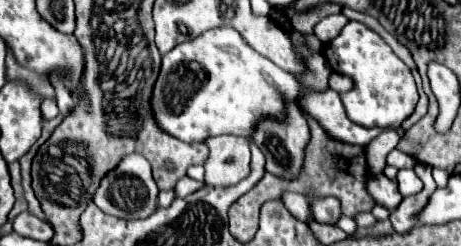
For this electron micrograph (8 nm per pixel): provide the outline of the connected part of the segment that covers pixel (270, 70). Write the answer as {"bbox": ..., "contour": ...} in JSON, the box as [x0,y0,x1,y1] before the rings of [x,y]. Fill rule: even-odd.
{"bbox":[149,28,381,146],"contour":[[[213,28],[201,34],[201,38],[193,38],[193,42],[181,42],[169,54],[165,54],[163,66],[153,86],[153,94],[149,102],[151,102],[151,110],[153,110],[153,118],[157,126],[161,126],[161,130],[165,130],[169,136],[179,138],[183,142],[205,142],[207,138],[221,136],[221,134],[251,138],[259,122],[269,120],[269,118],[285,120],[287,104],[295,104],[303,116],[311,116],[313,120],[317,120],[321,128],[325,130],[325,134],[331,134],[331,138],[337,138],[337,142],[365,146],[377,134],[381,134],[381,130],[369,130],[369,128],[363,128],[351,122],[335,90],[317,92],[317,90],[305,88],[293,74],[281,70],[269,58],[249,48],[247,42],[241,38],[241,34],[233,28]]]}

